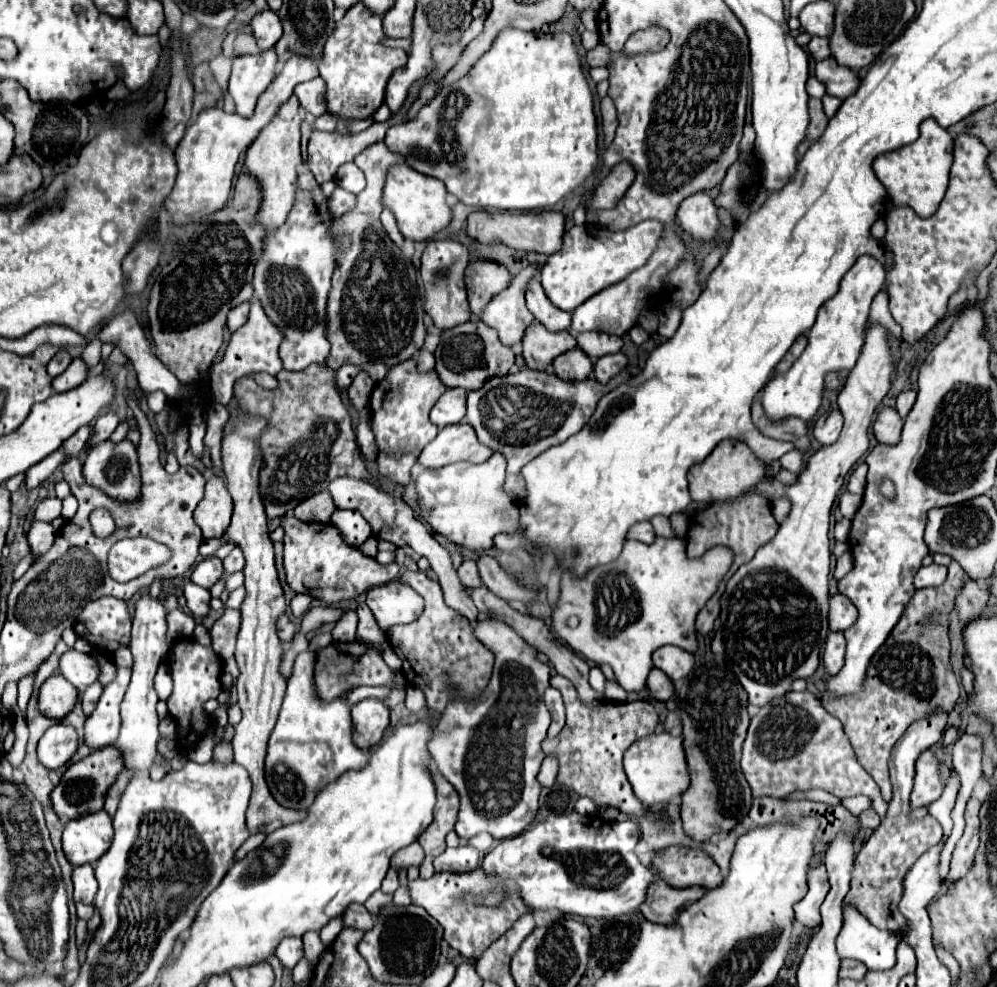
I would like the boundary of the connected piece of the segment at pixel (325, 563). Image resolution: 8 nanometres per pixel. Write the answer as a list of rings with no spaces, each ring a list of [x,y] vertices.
[[[287,514],[281,518],[281,528],[285,530],[285,574],[287,574],[287,584],[291,586],[291,590],[301,592],[301,594],[309,594],[325,604],[339,604],[341,600],[353,600],[357,596],[361,596],[363,592],[367,592],[373,586],[381,586],[387,584],[391,580],[397,578],[399,566],[397,564],[389,564],[389,566],[381,566],[377,560],[365,556],[359,548],[349,546],[343,538],[341,532],[333,526],[333,524],[307,524],[297,520],[295,516]]]

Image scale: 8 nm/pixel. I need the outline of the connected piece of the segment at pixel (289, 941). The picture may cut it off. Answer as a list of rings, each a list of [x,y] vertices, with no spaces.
[[[283,938],[275,950],[277,958],[285,968],[293,968],[303,956],[303,942],[301,938]]]

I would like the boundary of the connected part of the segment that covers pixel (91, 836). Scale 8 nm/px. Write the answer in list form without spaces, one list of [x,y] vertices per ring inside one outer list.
[[[101,810],[77,820],[69,820],[63,830],[63,852],[73,866],[93,864],[113,840],[111,816]]]

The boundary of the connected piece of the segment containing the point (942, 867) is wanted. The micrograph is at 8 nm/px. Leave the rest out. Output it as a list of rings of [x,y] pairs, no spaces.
[[[961,734],[961,738],[953,746],[953,766],[955,766],[955,772],[959,774],[959,778],[961,778],[961,790],[959,790],[959,796],[957,796],[957,804],[951,812],[953,832],[947,839],[940,857],[942,860],[939,865],[939,873],[942,880],[949,872],[950,860],[948,859],[951,859],[957,840],[961,838],[963,828],[965,828],[965,820],[963,820],[965,804],[971,798],[973,786],[981,778],[981,744],[979,744],[979,736]]]

